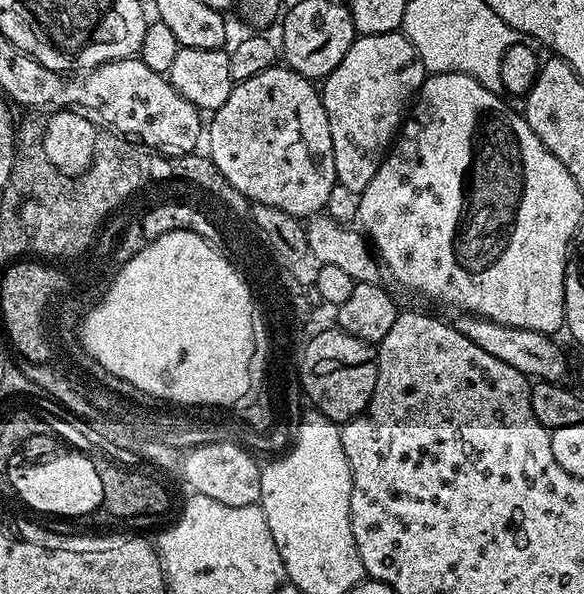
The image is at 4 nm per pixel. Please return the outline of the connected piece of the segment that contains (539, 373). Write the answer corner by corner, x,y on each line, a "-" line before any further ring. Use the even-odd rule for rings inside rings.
466,312
458,315
459,319
454,319
453,325
477,348
489,352
489,356
497,356
497,360
505,360
509,368
517,368
529,380
541,382
562,383
567,374
567,354
554,341
550,334
533,332
529,328
513,328
505,324
497,324
488,318
477,318
473,314

